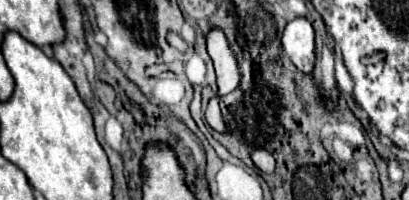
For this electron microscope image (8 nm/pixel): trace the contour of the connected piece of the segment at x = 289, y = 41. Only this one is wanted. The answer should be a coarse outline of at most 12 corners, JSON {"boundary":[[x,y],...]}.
{"boundary":[[294,18],[282,32],[282,48],[302,72],[314,68],[314,30]]}

